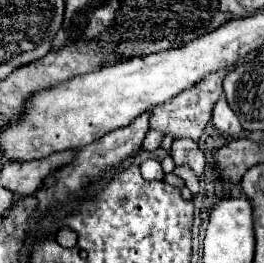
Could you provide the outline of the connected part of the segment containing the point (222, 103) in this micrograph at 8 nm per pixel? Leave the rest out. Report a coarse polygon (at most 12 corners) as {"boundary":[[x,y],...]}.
{"boundary":[[225,96],[213,108],[213,126],[225,134],[243,128]]}

